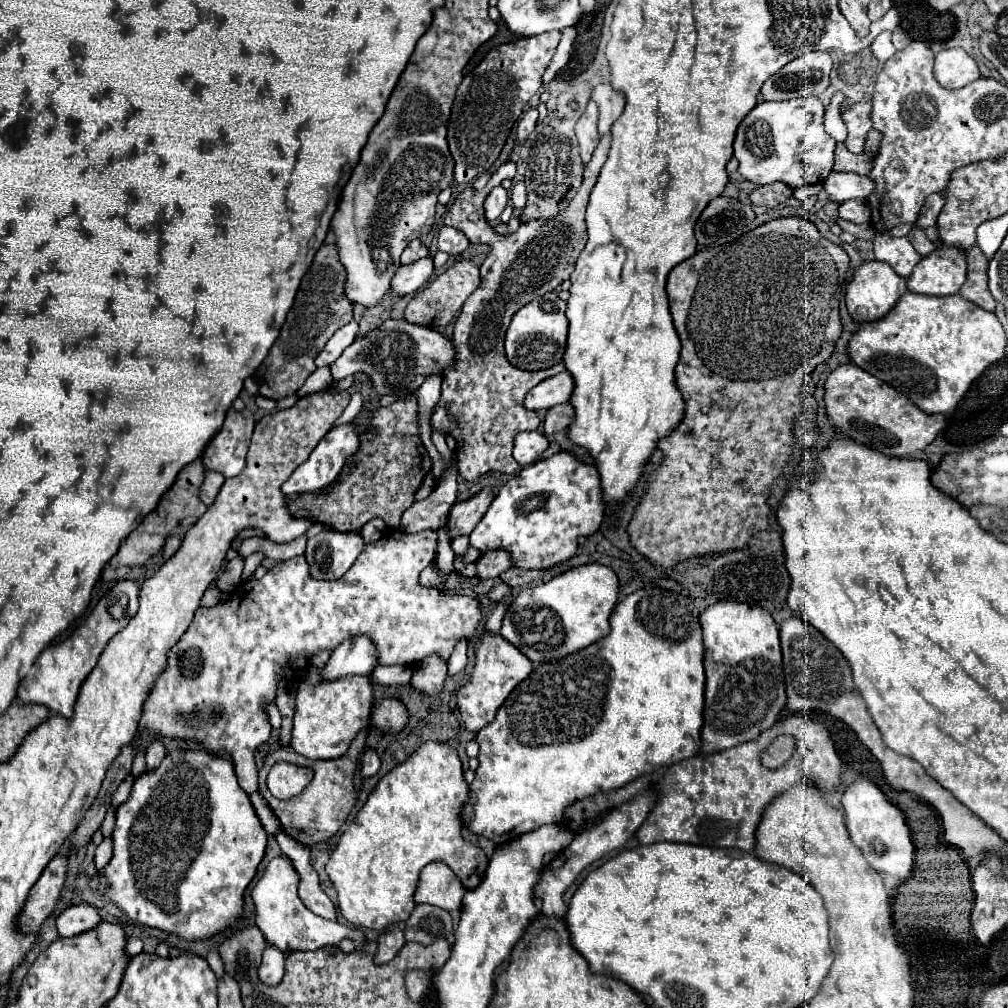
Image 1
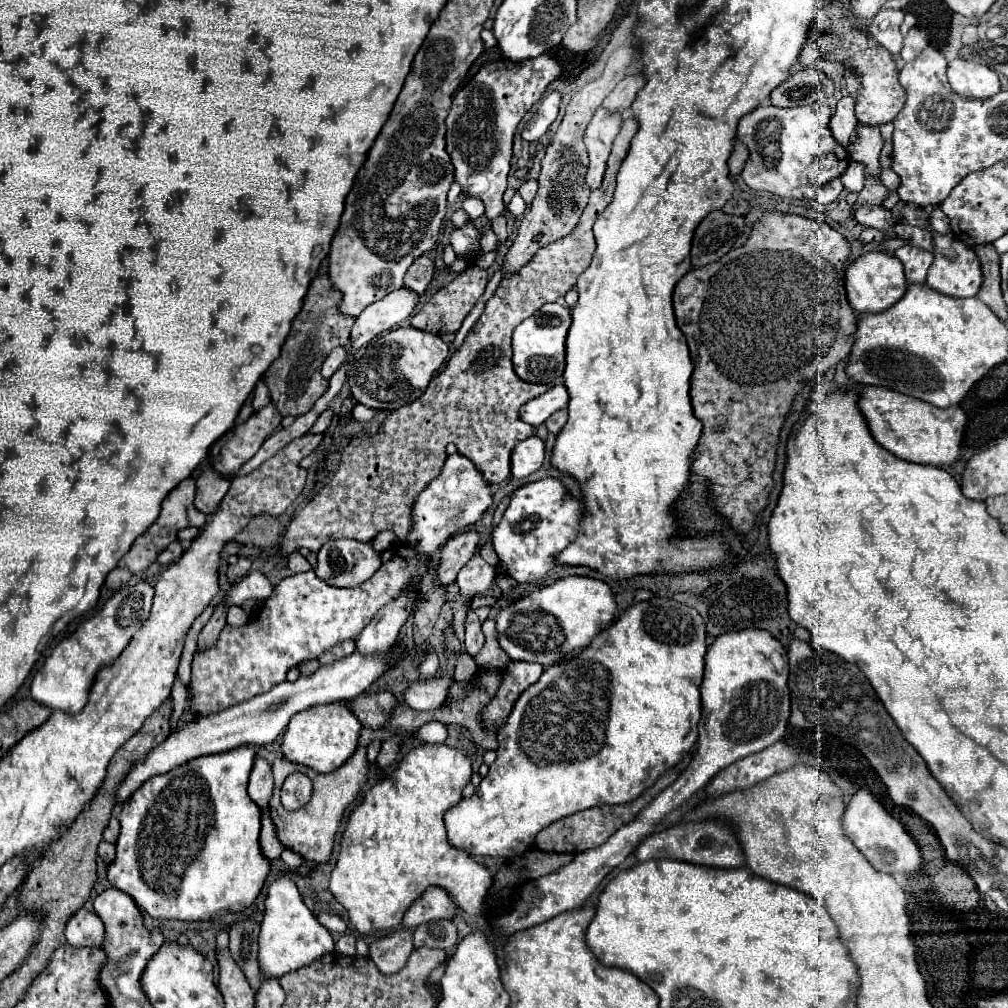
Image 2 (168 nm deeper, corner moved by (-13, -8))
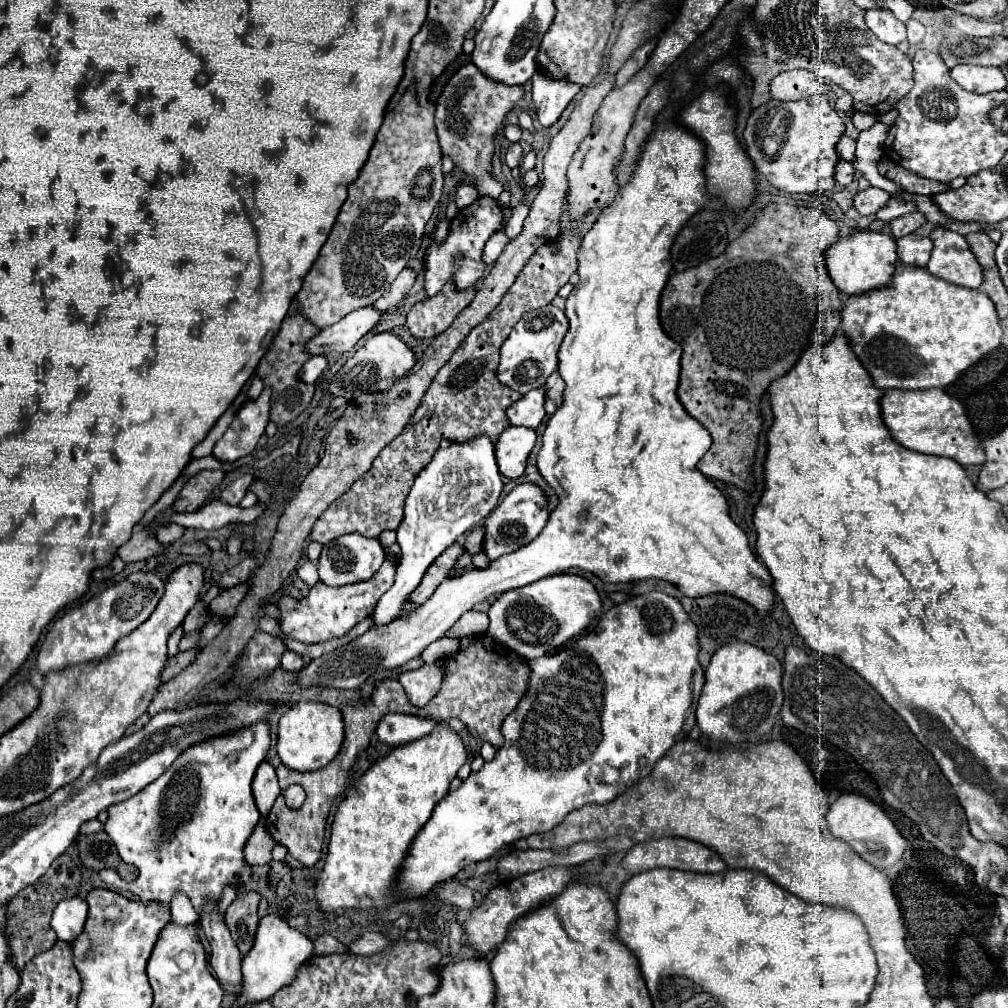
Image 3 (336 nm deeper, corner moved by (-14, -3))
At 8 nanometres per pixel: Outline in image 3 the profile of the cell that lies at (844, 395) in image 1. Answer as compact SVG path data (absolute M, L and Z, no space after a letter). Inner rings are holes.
M939 388L931 390L887 390L881 400L883 422L891 430L893 438L909 450L921 454L947 456L957 460L963 466L979 466L985 464L985 452L981 448L981 440L977 438L965 408L959 400L951 398Z

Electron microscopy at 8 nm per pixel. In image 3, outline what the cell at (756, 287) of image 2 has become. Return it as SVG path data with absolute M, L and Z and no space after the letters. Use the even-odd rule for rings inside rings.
M769 204L737 240L727 244L727 250L719 258L669 276L661 294L659 320L667 336L683 348L677 398L687 414L699 420L713 438L711 448L697 464L705 476L753 490L751 464L763 422L759 414L761 396L775 378L791 370L799 354L811 344L815 322L821 320L817 306L819 292L827 292L837 310L843 304L823 264L823 252L835 240L839 240L839 228L825 212L791 204Z

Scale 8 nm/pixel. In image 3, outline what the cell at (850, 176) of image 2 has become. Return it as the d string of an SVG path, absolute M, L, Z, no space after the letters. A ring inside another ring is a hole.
M879 120L869 130L859 132L857 152L855 152L857 158L851 164L857 170L857 174L865 176L873 186L887 190L893 196L903 192L903 188L877 172L877 156L883 156L883 142L887 138L887 132L889 132L889 126Z

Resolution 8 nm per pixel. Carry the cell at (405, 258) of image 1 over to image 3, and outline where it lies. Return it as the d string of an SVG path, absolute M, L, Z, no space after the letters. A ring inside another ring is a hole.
M405 268L397 278L395 278L395 282L383 292L383 296L379 298L379 300L375 300L375 308L379 308L379 310L389 310L389 308L395 308L405 296L407 296L407 292L409 292L409 288L413 286L413 282L415 282L415 272L413 270L409 270L409 268Z

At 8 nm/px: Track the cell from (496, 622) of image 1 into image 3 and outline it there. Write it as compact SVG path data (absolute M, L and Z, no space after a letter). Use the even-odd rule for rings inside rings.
M469 610L465 612L447 632L447 638L455 638L461 640L465 636L475 636L475 634L485 634L489 626L489 618L485 612L477 612L477 610Z

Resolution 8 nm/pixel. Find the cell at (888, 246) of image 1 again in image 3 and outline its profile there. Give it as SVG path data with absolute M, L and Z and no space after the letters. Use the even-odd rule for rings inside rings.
M909 234L901 240L897 240L897 252L899 258L905 264L913 264L913 266L927 266L929 256L933 250L933 242L929 236L915 236Z

